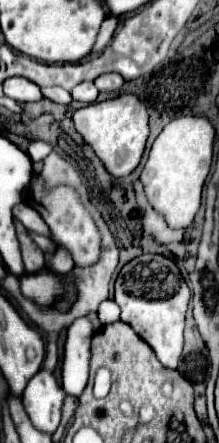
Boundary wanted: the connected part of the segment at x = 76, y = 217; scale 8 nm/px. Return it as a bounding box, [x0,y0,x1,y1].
[27,173,101,267]

